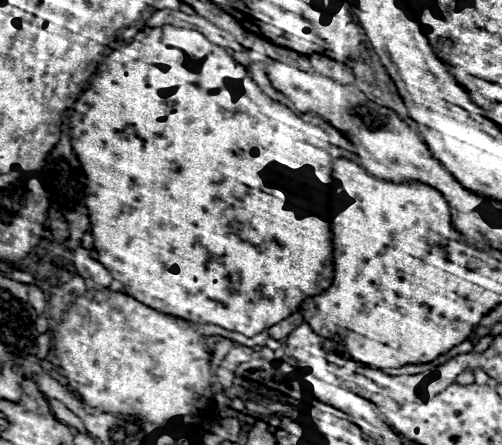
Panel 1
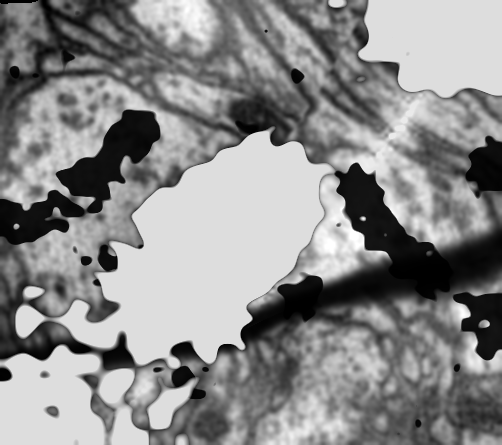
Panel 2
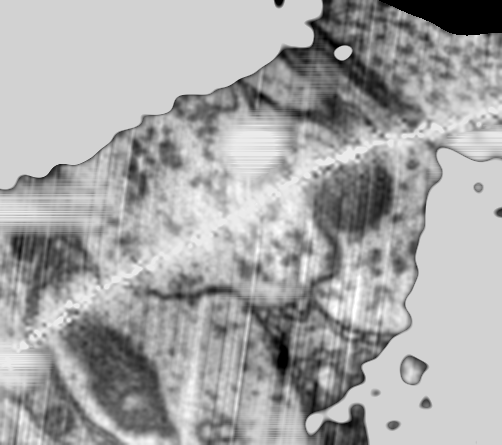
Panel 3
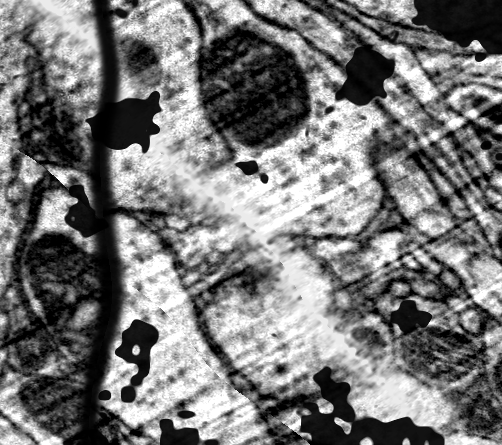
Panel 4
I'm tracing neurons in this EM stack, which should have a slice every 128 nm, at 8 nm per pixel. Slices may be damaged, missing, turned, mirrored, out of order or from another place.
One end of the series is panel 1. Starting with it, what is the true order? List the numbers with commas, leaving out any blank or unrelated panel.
1, 2, 3, 4

